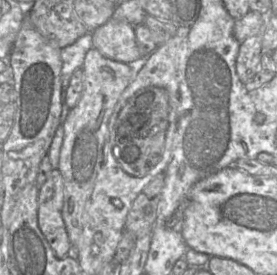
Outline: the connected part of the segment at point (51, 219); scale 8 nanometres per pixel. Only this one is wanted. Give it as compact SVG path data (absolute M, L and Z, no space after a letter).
M54 168L39 188L38 224L50 247L58 258L69 254L70 243L62 218L64 182L58 168Z

